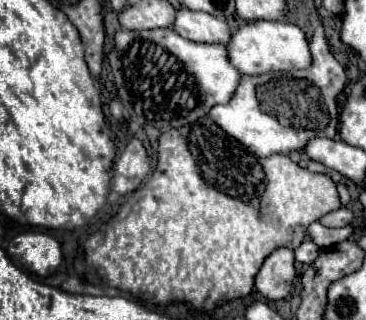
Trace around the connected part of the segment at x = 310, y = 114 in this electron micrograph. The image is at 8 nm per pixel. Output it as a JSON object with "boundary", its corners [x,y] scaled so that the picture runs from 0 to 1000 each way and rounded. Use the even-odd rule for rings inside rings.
{"boundary":[[[866,84],[844,122],[844,159],[855,191],[839,216],[658,234],[631,316],[577,334],[577,378],[708,491],[817,472],[850,428],[910,434],[926,403],[921,297],[943,272],[943,222],[899,159],[883,84]]]}

